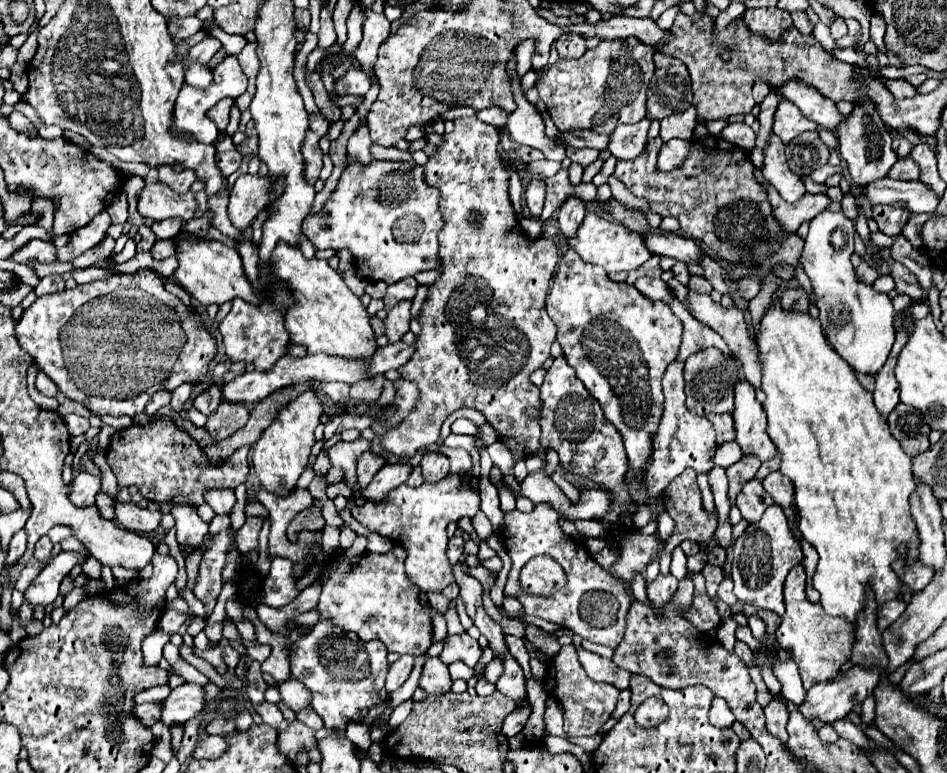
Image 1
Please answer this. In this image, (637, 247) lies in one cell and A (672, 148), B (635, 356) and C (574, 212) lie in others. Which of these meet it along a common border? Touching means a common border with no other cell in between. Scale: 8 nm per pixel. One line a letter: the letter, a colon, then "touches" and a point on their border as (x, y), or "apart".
A: apart
B: touches (586, 261)
C: touches (576, 229)

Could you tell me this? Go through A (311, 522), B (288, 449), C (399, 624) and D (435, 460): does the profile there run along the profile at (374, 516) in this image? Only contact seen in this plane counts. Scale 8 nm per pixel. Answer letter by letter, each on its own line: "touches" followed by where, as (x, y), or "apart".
A: apart
B: apart
C: touches (404, 567)
D: touches (446, 475)

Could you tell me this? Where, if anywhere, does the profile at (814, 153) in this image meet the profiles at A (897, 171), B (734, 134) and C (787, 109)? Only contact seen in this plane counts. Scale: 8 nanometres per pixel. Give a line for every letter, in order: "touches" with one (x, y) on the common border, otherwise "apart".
A: apart
B: apart
C: touches (801, 133)

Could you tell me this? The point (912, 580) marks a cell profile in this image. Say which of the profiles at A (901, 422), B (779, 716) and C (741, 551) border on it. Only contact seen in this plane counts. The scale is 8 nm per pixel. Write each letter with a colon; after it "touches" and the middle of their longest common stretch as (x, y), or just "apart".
A: apart
B: apart
C: apart

